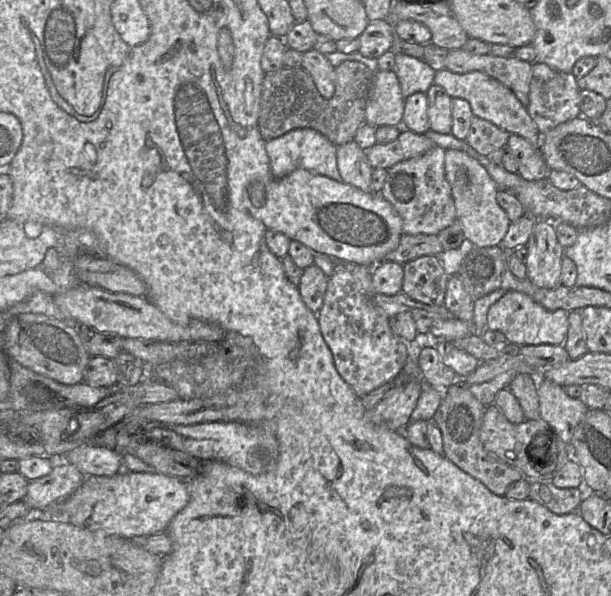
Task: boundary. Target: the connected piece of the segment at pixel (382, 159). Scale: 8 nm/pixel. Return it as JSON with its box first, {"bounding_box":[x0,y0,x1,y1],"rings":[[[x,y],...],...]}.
{"bounding_box":[366,129,436,169],"rings":[[[402,129],[392,142],[376,143],[366,151],[367,159],[373,169],[389,169],[396,163],[422,155],[436,146],[435,142],[424,134]]]}

